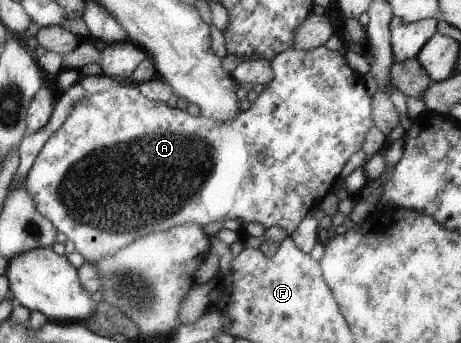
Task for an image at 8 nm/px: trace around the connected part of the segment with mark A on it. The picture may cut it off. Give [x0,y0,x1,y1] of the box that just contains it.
[26,45,372,263]

